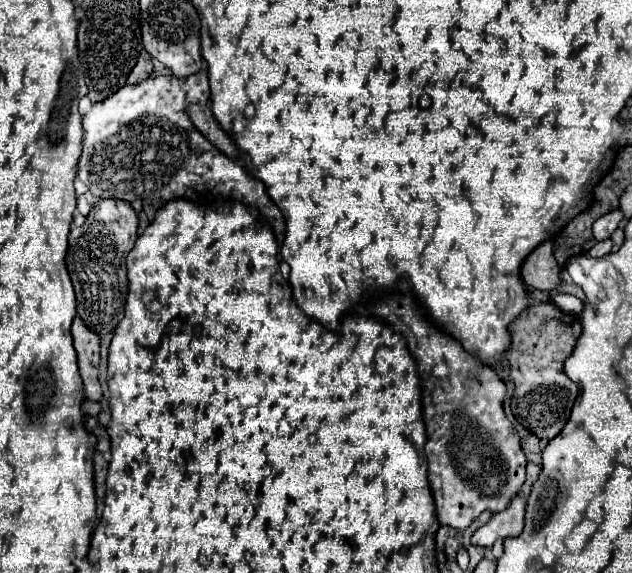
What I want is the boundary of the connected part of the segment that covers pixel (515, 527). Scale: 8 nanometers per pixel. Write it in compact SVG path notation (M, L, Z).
M516 496L514 502L506 510L494 514L488 524L484 524L482 528L478 528L474 532L472 544L490 548L494 544L494 540L498 540L498 538L518 536L524 528L524 506L526 506L526 502Z

